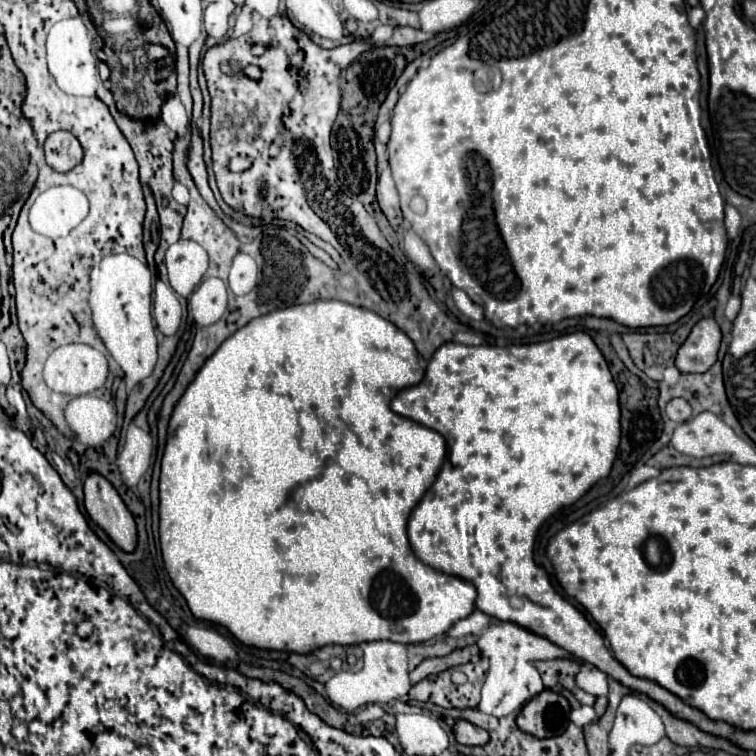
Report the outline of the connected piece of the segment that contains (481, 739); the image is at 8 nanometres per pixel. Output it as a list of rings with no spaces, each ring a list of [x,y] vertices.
[[[458,720],[456,728],[454,728],[454,736],[460,744],[466,746],[484,746],[490,740],[490,734],[466,720]]]

